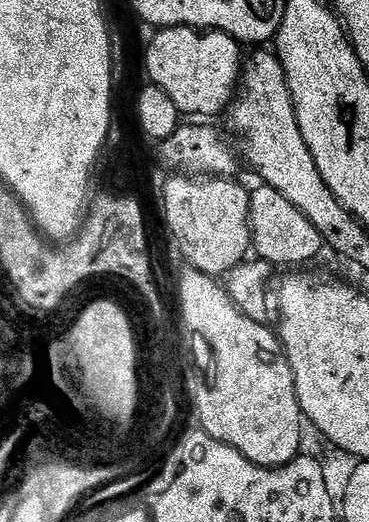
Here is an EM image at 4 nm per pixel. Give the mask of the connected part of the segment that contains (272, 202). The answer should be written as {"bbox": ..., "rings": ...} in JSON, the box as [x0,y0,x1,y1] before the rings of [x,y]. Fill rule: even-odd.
{"bbox":[248,184,325,268],"rings":[[[260,184],[257,190],[250,194],[250,208],[248,209],[248,227],[252,233],[252,250],[257,259],[269,262],[273,268],[292,266],[288,268],[304,268],[307,262],[312,262],[319,256],[320,250],[325,249],[322,236],[282,192]]]}

